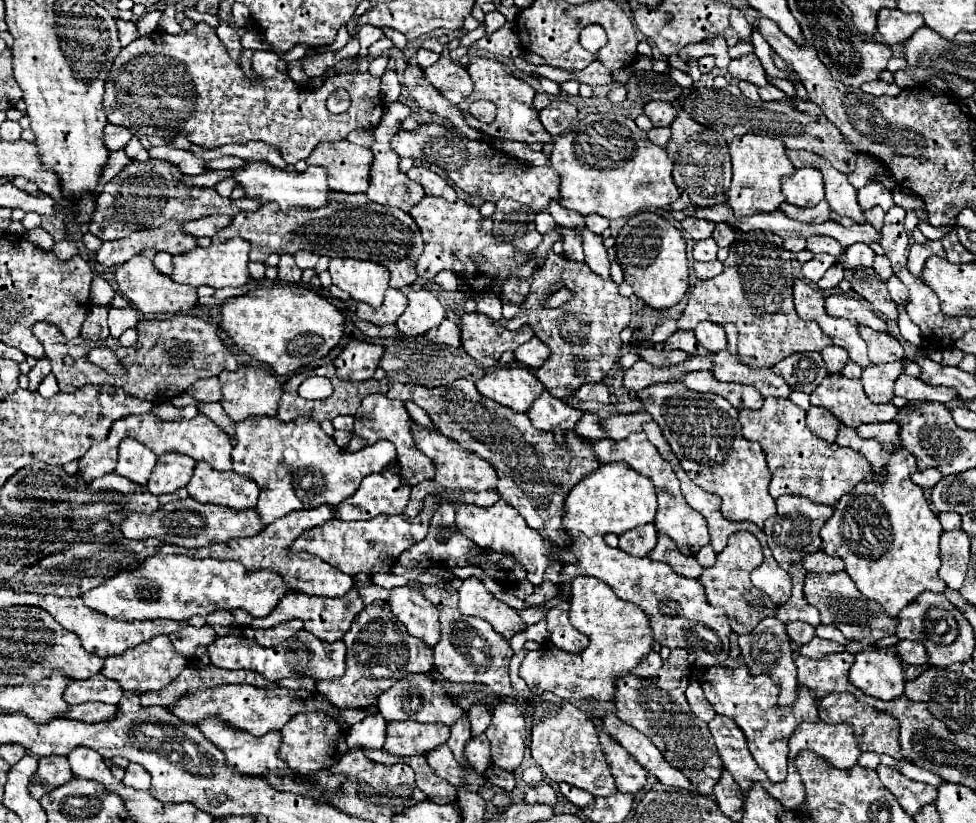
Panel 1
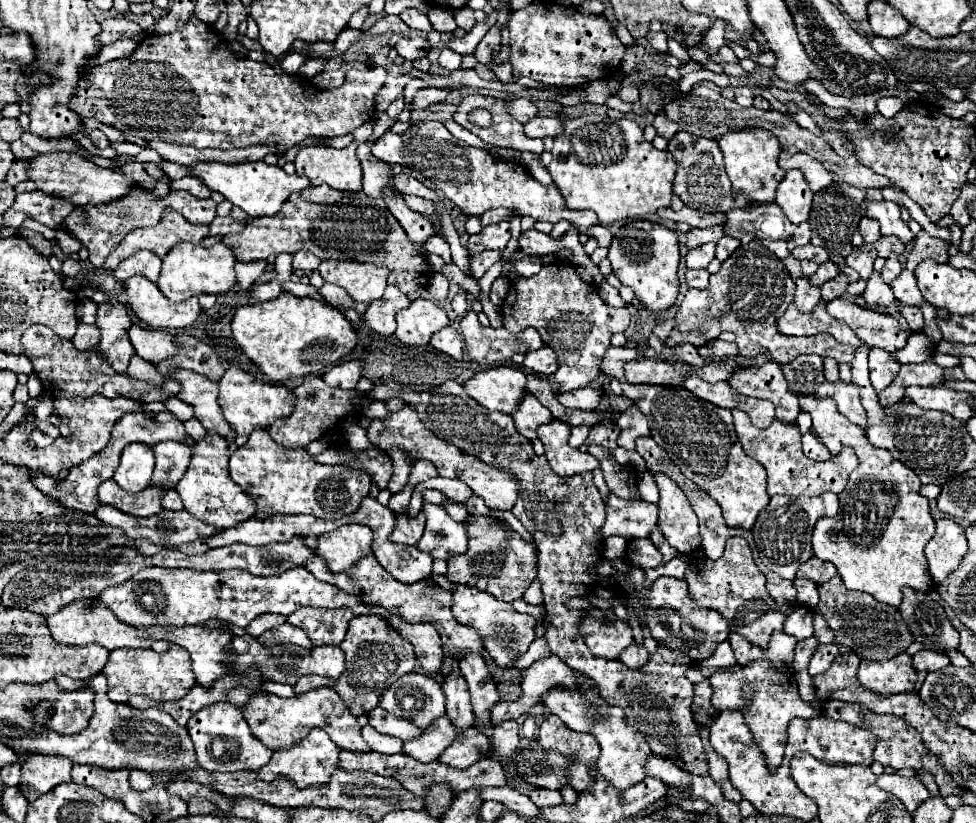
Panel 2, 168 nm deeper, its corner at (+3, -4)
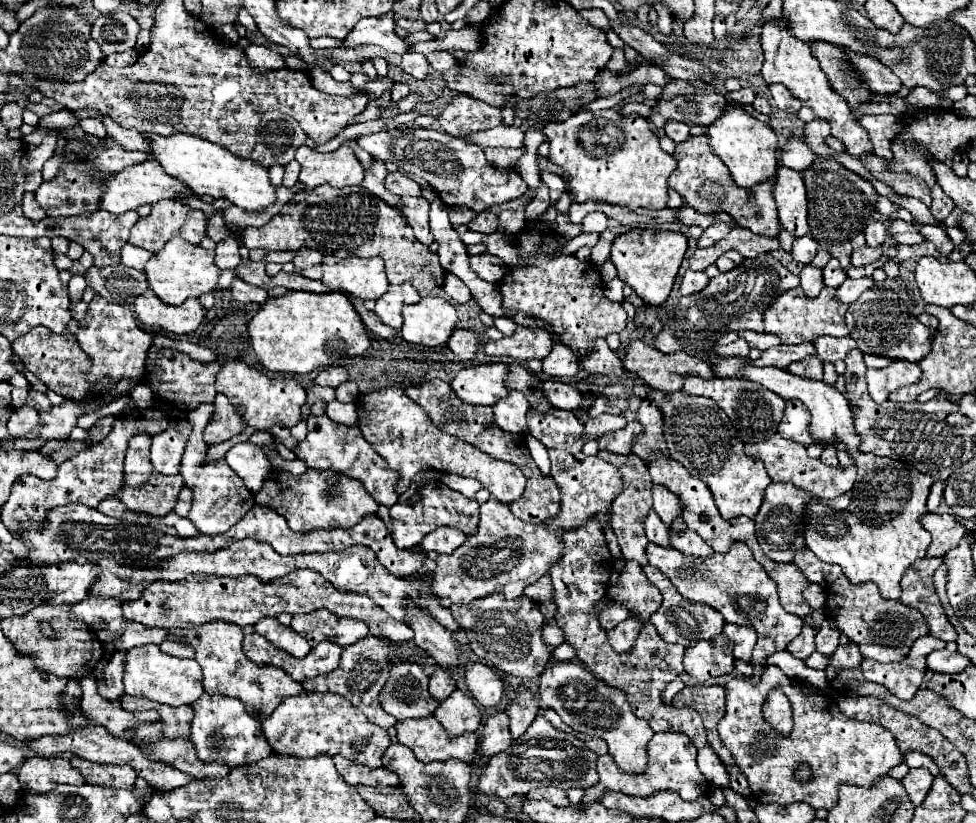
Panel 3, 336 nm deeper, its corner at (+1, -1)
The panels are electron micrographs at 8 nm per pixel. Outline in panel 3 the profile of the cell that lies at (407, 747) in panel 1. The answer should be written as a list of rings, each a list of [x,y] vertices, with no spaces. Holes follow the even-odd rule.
[[[458,689],[446,701],[442,701],[434,717],[442,719],[442,727],[450,735],[462,735],[466,731],[474,733],[478,731],[482,721],[482,713],[476,707],[476,703]]]

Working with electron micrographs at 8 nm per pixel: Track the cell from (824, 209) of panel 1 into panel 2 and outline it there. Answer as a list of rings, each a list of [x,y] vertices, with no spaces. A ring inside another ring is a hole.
[[[778,204],[770,206],[748,206],[736,208],[726,212],[728,224],[724,228],[726,234],[736,236],[742,244],[750,242],[752,238],[770,238],[770,240],[786,240],[788,248],[794,250],[796,246],[810,242],[810,224],[792,224]]]

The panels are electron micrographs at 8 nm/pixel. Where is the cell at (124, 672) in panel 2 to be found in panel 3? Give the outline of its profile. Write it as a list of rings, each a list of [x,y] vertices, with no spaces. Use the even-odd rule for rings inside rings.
[[[144,645],[144,647],[128,651],[124,687],[128,695],[146,697],[172,707],[190,705],[204,693],[200,665],[194,659],[178,659],[178,657],[166,655],[156,645]]]

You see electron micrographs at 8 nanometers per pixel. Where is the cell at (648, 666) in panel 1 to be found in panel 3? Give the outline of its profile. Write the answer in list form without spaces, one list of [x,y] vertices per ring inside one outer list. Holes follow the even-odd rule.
[[[632,617],[622,621],[620,625],[616,625],[614,629],[608,631],[608,639],[610,639],[610,645],[618,651],[618,653],[624,653],[626,649],[630,649],[634,645],[634,641],[638,639],[638,631],[640,631],[642,625],[638,625]]]

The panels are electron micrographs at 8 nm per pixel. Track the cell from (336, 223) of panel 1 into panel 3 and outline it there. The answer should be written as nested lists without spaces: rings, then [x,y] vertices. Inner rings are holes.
[[[322,185],[306,193],[298,193],[282,211],[262,227],[246,227],[242,243],[248,249],[264,251],[298,251],[310,247],[322,255],[336,257],[382,257],[388,269],[388,281],[398,285],[410,281],[420,293],[442,287],[444,269],[438,255],[422,245],[412,229],[402,221],[398,209],[384,203],[380,197],[358,187],[330,187]]]

